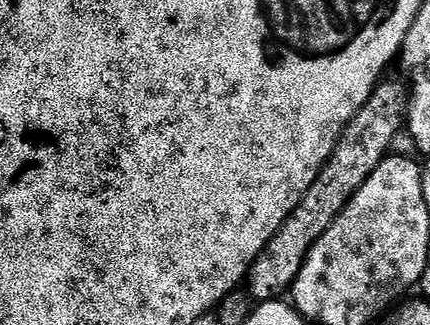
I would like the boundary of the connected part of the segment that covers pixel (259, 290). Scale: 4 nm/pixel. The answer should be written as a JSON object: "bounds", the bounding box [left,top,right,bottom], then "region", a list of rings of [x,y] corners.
{"bounds":[246,80,410,302],"region":[[[381,80],[367,103],[357,111],[354,119],[350,119],[330,159],[322,167],[318,179],[314,179],[310,191],[306,191],[296,210],[288,216],[288,222],[276,232],[274,239],[270,239],[270,243],[252,265],[246,278],[246,289],[253,302],[278,301],[291,290],[314,243],[318,243],[318,239],[326,235],[334,219],[342,215],[362,183],[366,183],[366,179],[374,175],[381,161],[389,156],[394,135],[401,133],[406,125],[410,89],[403,80],[388,80]]]}

